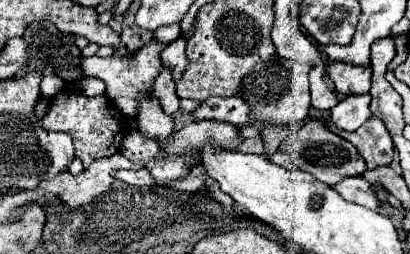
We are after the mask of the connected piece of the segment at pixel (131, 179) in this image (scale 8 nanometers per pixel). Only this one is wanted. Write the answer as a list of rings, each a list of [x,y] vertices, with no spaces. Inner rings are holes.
[[[141,168],[141,170],[119,170],[117,180],[123,180],[123,182],[135,184],[135,186],[155,184],[155,182],[151,182],[151,176],[149,176],[149,172],[145,168]]]

